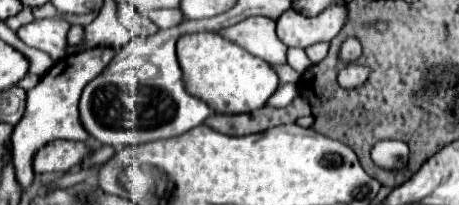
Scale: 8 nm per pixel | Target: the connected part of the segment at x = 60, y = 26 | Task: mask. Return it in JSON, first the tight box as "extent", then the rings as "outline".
{"extent":[16,17,70,59],"outline":[[[52,17],[52,19],[34,19],[28,25],[22,25],[16,35],[22,39],[28,47],[36,47],[42,51],[48,51],[52,59],[60,59],[66,55],[66,33],[70,29],[70,23]]]}

